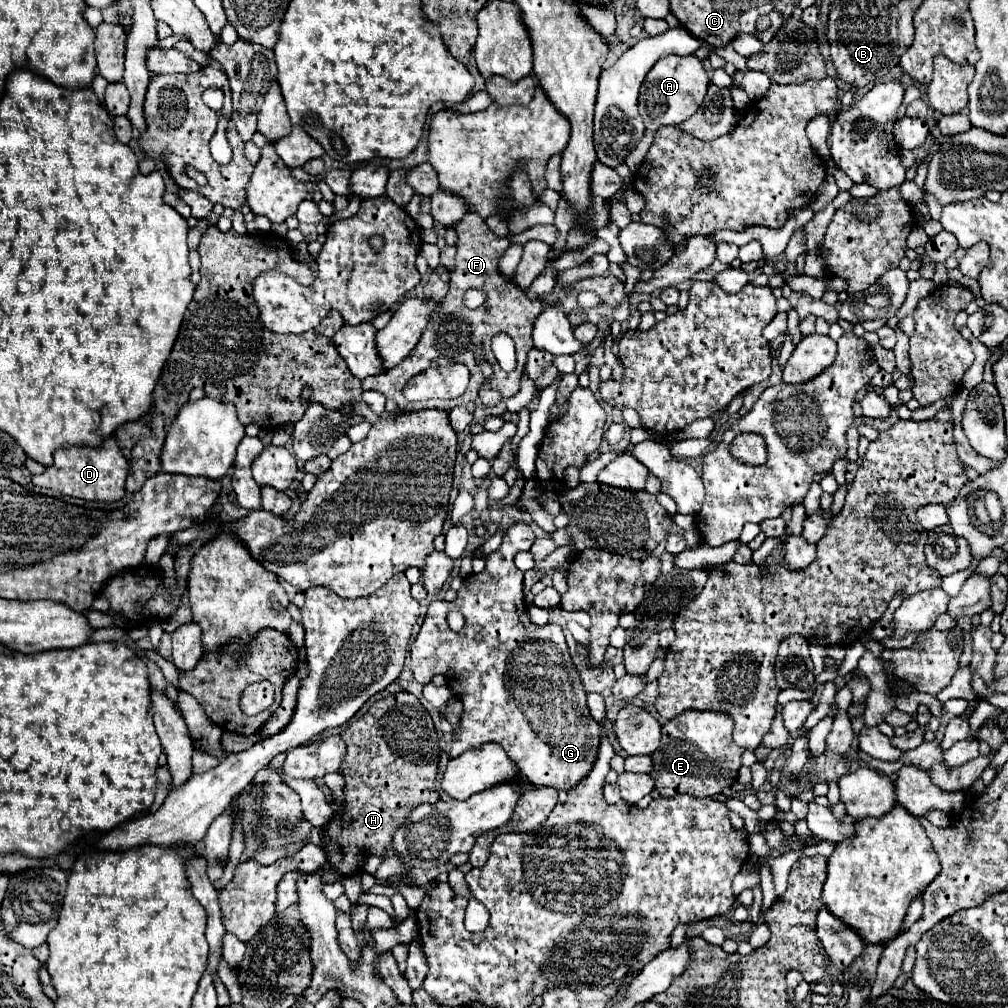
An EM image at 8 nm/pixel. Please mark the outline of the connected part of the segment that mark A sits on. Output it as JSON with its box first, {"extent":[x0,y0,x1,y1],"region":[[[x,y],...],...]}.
{"extent":[640,55,710,139],"region":[[[668,55],[648,71],[642,89],[640,89],[640,117],[646,125],[646,139],[654,139],[654,133],[662,125],[680,125],[682,121],[690,119],[698,107],[704,101],[706,89],[710,85],[708,73],[704,71],[702,63],[692,55],[692,57],[678,57],[678,55]]]}

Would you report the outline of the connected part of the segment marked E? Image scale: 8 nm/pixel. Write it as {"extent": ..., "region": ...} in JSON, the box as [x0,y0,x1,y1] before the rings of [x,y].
{"extent":[652,711,744,797],"region":[[[684,711],[662,727],[660,749],[652,755],[652,779],[662,797],[688,793],[692,797],[714,797],[738,777],[744,749],[732,741],[734,721],[722,711]]]}

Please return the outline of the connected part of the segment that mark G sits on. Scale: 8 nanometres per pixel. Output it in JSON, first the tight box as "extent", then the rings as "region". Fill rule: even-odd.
{"extent":[410,523,600,791],"region":[[[526,523],[512,525],[504,535],[502,545],[486,557],[484,571],[464,579],[456,601],[434,601],[428,607],[424,625],[410,649],[410,667],[414,679],[424,685],[430,683],[432,677],[438,673],[448,677],[448,687],[464,705],[460,729],[454,733],[450,757],[460,757],[464,751],[484,743],[498,743],[516,761],[528,783],[538,789],[554,787],[556,791],[570,791],[588,777],[596,761],[596,753],[600,747],[600,725],[590,717],[582,679],[576,665],[572,663],[562,629],[558,625],[536,627],[526,613],[522,591],[524,573],[516,569],[514,555],[520,551],[528,551],[532,543],[534,531]],[[448,611],[460,611],[464,615],[466,623],[462,631],[450,631],[446,623]]]}

